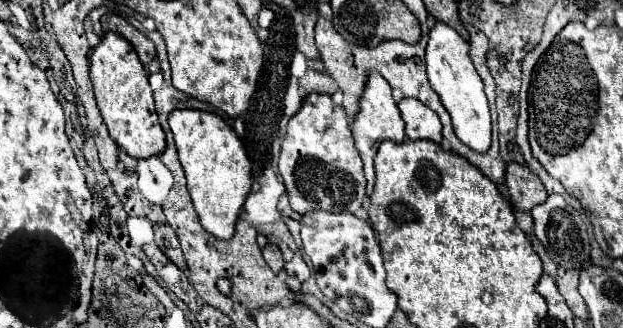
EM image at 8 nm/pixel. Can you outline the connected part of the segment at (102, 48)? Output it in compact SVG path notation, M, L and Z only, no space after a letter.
M105 32L101 42L91 50L89 60L89 76L95 88L97 106L111 138L133 158L149 158L161 154L165 150L165 132L157 122L147 72L133 46L121 34Z

